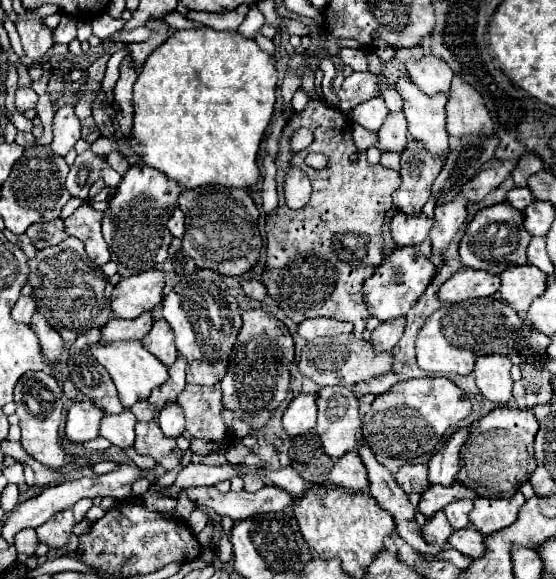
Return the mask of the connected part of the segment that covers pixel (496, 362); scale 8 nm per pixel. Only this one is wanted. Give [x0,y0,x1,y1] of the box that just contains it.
[474,355,512,405]

